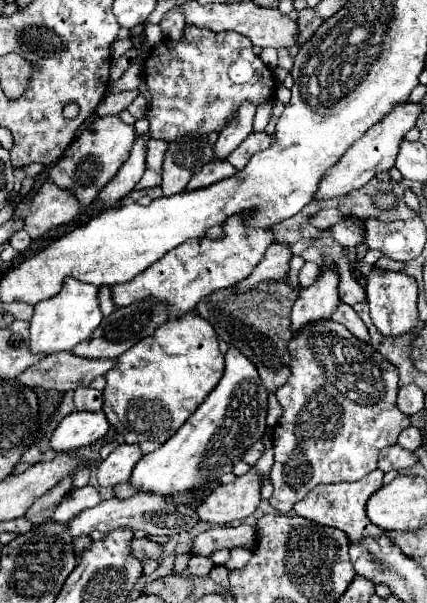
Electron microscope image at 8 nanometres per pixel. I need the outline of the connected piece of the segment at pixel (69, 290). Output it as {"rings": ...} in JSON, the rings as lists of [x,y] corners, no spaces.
{"rings":[[[66,278],[62,290],[50,300],[42,300],[34,306],[34,316],[30,320],[30,350],[32,352],[62,352],[72,350],[76,344],[90,338],[94,328],[102,320],[98,304],[98,286],[78,282],[76,278]]]}

